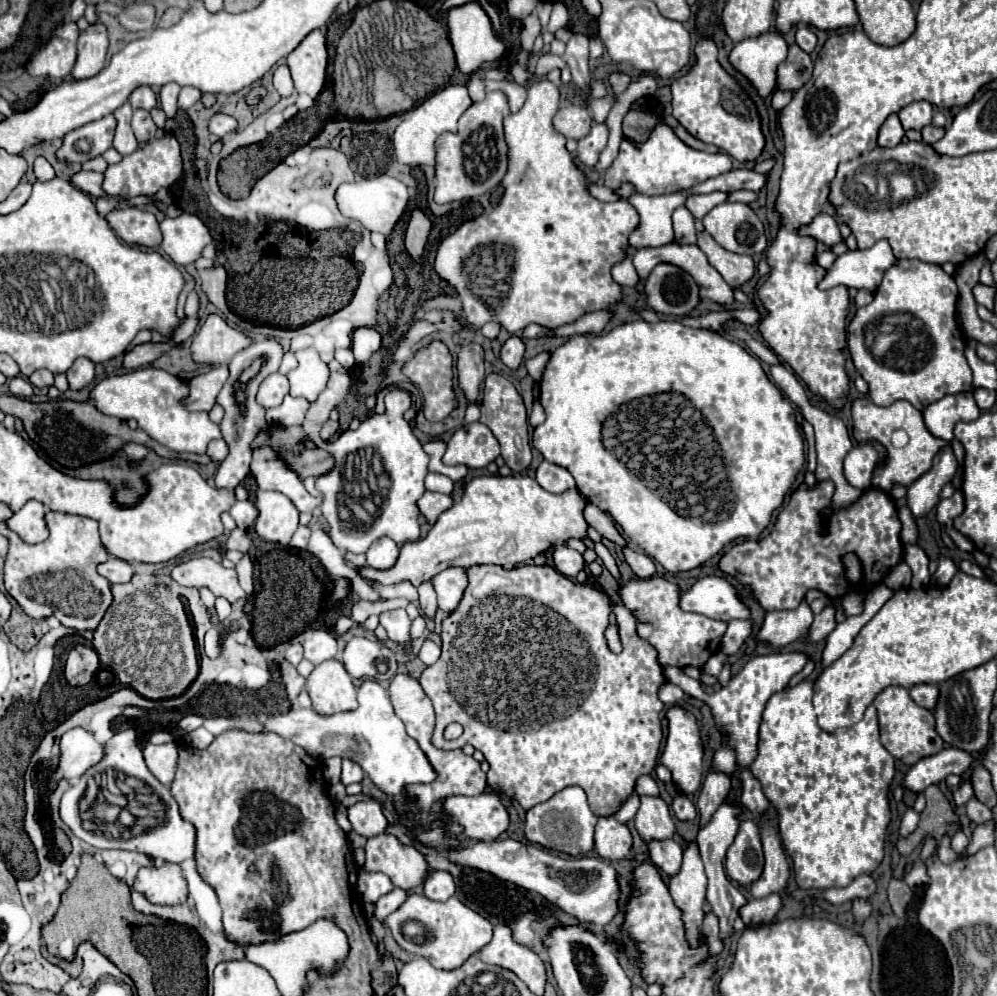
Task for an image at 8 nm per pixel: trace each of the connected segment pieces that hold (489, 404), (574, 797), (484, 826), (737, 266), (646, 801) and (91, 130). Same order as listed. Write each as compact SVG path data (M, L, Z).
M488 375L484 379L484 391L482 391L482 401L480 401L480 423L488 425L492 429L492 433L496 435L496 439L500 441L500 449L502 449L502 459L504 463L514 471L514 473L522 473L530 467L532 461L532 451L530 451L530 437L528 437L528 417L526 417L526 407L524 401L520 397L520 393L516 391L516 387L502 375Z
M566 787L552 795L548 801L542 801L526 811L524 833L526 839L538 843L546 849L568 853L572 857L584 855L594 847L594 827L598 817L590 811L586 793L580 787Z
M496 793L478 797L448 797L442 803L442 815L464 827L464 839L494 841L508 827L508 813Z
M702 231L696 235L696 245L704 251L704 255L708 257L708 263L724 277L724 281L736 289L742 287L752 275L754 275L754 261L750 255L738 255L738 253L730 253L726 249L722 249L710 233Z
M640 795L640 807L634 817L634 823L644 841L670 839L674 833L674 821L662 797Z
M106 115L100 121L92 121L80 129L74 129L64 137L62 147L56 151L58 161L84 163L102 155L112 145L114 127L116 119L112 115Z

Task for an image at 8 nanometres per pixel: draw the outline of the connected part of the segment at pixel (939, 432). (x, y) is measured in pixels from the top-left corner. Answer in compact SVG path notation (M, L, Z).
M956 393L956 395L946 395L924 411L924 423L928 425L928 431L942 439L948 441L948 445L954 441L954 425L958 421L974 421L978 419L980 409L974 401L974 393Z

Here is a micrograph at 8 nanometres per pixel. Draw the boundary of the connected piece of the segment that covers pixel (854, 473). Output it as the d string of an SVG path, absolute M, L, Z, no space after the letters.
M856 443L844 459L844 473L848 483L858 489L868 489L872 485L872 471L876 467L878 453L872 445Z

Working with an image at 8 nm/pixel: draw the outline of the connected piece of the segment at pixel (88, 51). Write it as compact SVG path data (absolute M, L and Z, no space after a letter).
M102 21L90 23L88 29L80 31L78 37L78 59L72 69L74 79L84 79L96 75L106 61L108 51L108 31Z

